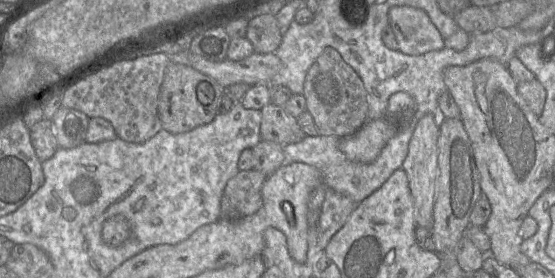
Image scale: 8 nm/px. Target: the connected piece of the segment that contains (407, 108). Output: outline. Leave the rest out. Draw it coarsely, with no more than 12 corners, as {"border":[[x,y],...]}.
{"border":[[406,92],[385,114],[339,138],[354,162],[370,163],[405,130],[416,112]]}

